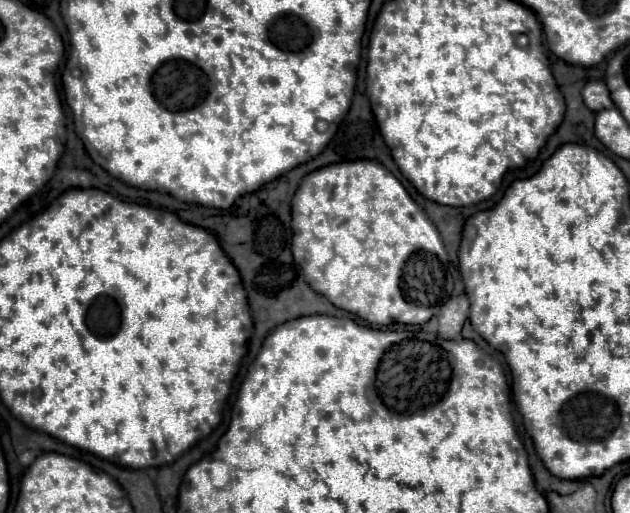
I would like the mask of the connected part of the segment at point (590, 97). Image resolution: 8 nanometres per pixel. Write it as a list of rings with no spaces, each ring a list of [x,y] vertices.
[[[590,81],[584,87],[582,97],[584,97],[584,105],[590,111],[602,111],[602,109],[608,109],[608,107],[614,107],[610,91],[608,91],[608,87],[602,81]]]

